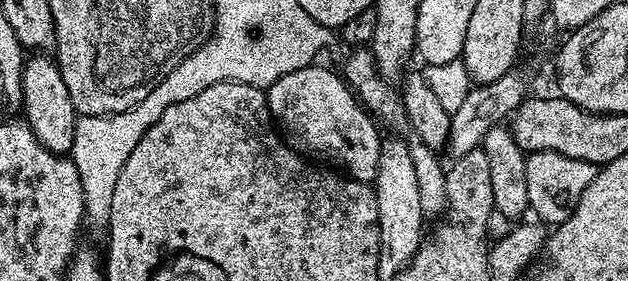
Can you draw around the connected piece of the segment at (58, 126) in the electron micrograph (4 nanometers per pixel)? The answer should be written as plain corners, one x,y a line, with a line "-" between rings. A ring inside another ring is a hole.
34,54
23,63
21,111
24,113
26,125
45,148
59,154
69,154
79,115
72,106
68,86
64,86
64,78
58,69
57,59

